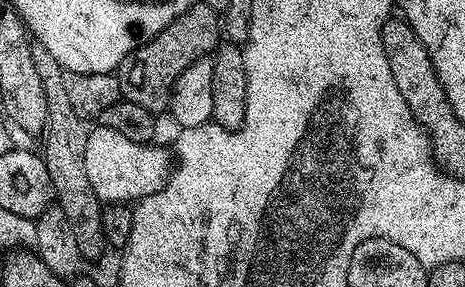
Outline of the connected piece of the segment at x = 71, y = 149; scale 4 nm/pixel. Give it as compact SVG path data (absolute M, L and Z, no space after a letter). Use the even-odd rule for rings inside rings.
M34 44L31 52L44 86L44 95L47 97L47 122L44 131L46 143L40 147L40 153L46 159L52 194L70 222L72 232L76 235L76 244L80 244L83 259L98 258L107 241L102 227L104 204L96 196L96 192L92 192L92 184L88 181L88 171L84 165L84 148L88 148L90 130L68 100L68 91L64 89L66 74L62 65L40 45Z

